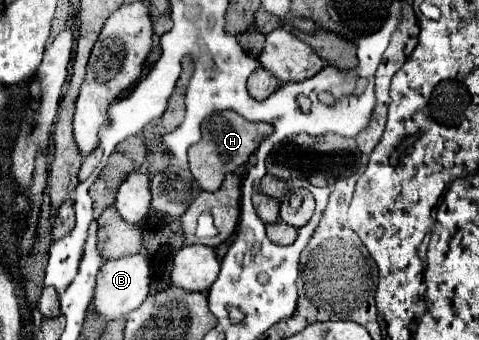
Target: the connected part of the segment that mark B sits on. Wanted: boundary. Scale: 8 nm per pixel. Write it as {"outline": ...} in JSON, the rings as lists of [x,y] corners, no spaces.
{"outline":[[[146,250],[138,254],[128,254],[116,260],[106,260],[96,278],[96,288],[92,296],[94,310],[106,320],[124,318],[146,300],[150,292],[150,284],[152,284],[152,266],[150,266],[150,258]]]}

